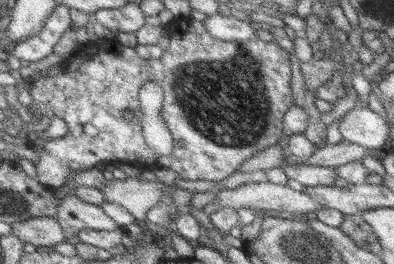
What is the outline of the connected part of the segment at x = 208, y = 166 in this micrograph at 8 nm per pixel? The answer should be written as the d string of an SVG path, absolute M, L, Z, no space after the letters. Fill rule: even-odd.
M189 16L182 17L182 20L174 17L166 27L170 40L168 48L154 60L144 60L132 48L120 48L116 42L96 40L96 44L88 44L88 48L84 48L76 66L73 67L68 61L61 65L57 76L30 81L31 88L27 97L32 98L39 111L56 116L68 128L63 137L45 138L44 145L31 146L38 158L32 165L40 185L56 190L67 180L70 171L95 168L99 163L108 161L121 161L144 169L157 170L164 167L185 181L209 180L218 183L233 174L238 165L242 165L255 152L278 142L282 116L292 105L289 54L276 43L259 39L248 43L218 40L204 30L202 22ZM146 83L154 83L162 93L158 115L169 128L175 143L168 158L158 157L146 146L141 135L141 118L146 112L137 94ZM126 110L130 110L130 120L122 118Z

